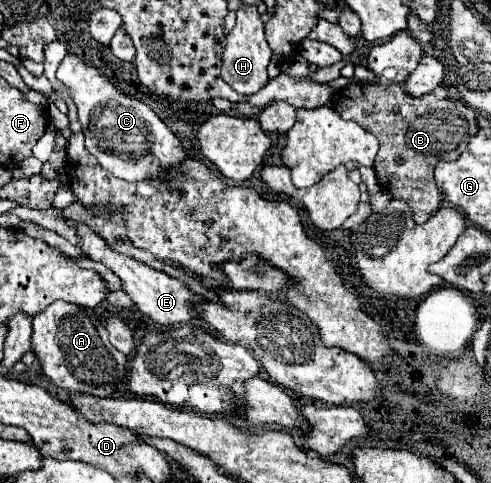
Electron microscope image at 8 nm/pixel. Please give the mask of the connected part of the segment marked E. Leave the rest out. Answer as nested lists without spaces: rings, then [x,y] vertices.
[[[77,225],[77,233],[81,237],[79,241],[79,249],[93,261],[101,261],[103,265],[107,265],[117,277],[121,277],[123,281],[123,291],[133,299],[133,303],[139,307],[139,311],[147,317],[151,317],[155,323],[159,325],[177,325],[177,323],[189,323],[193,319],[197,319],[197,313],[193,313],[193,305],[197,301],[201,301],[201,297],[195,297],[189,289],[185,289],[179,281],[169,279],[163,271],[155,271],[149,265],[131,259],[127,255],[115,253],[111,251],[105,241],[101,237],[97,237],[97,233],[85,225]]]

